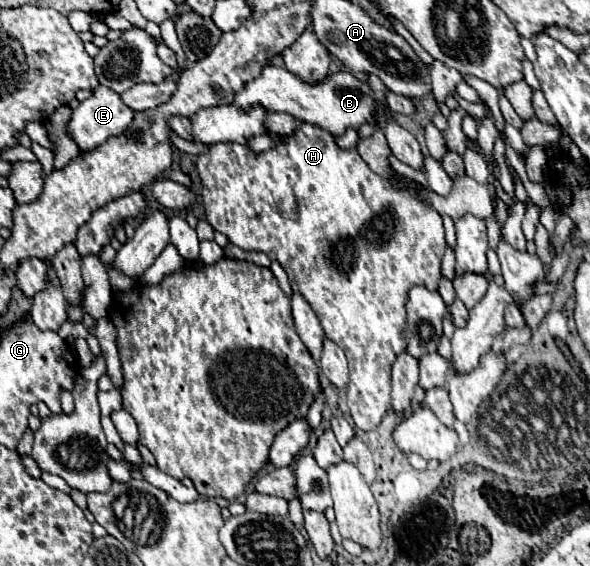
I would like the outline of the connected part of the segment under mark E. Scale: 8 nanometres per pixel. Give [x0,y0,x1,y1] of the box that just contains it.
[69,86,135,150]

